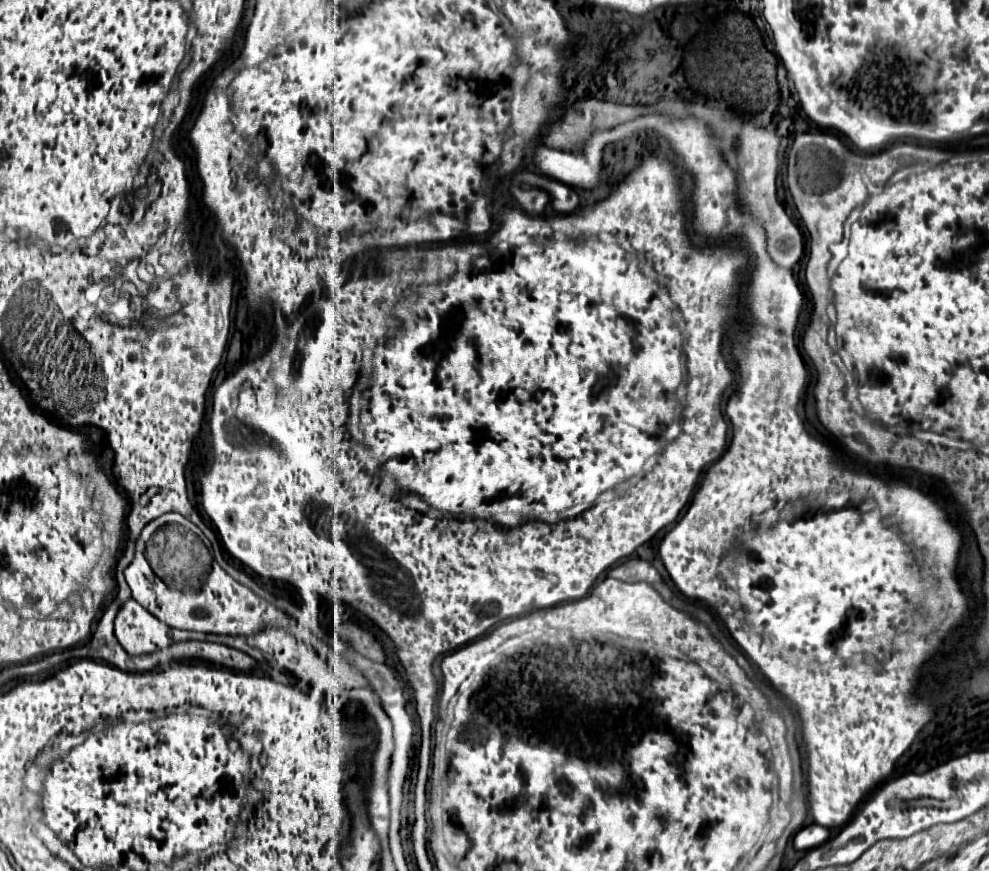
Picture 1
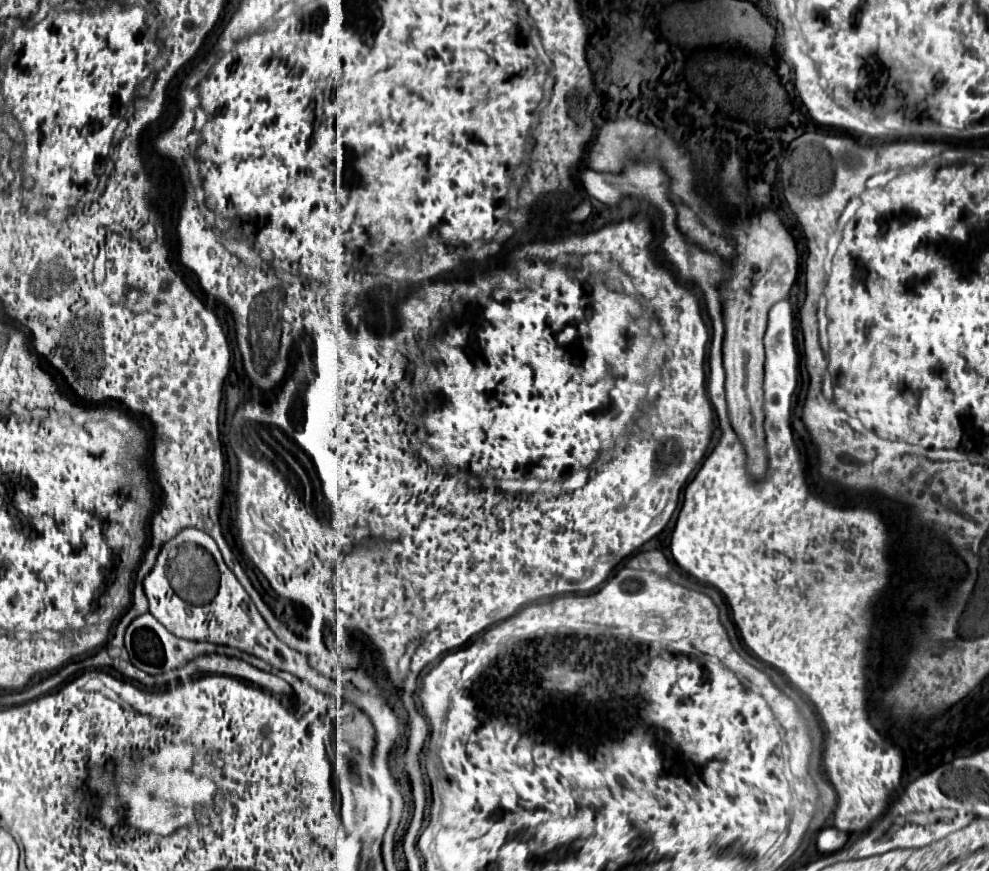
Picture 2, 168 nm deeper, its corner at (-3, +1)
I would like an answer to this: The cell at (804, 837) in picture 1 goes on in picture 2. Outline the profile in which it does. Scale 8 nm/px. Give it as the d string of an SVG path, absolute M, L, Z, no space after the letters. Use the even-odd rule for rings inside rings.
M824 828L820 834L818 834L818 840L816 840L816 846L822 854L834 854L838 850L844 848L844 844L848 842L848 834L846 832L840 832L836 828Z

